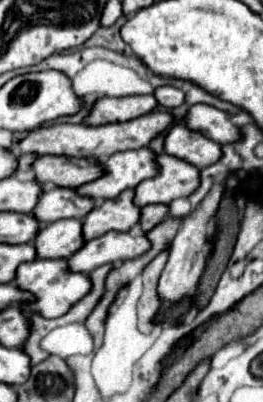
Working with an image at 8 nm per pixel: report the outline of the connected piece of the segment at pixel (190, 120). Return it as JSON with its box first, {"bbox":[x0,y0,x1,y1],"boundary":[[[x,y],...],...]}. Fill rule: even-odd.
{"bbox":[186,104,242,144],"boundary":[[[196,104],[188,110],[186,126],[194,132],[202,132],[218,144],[232,144],[242,138],[240,128],[232,124],[228,112],[206,104]]]}

